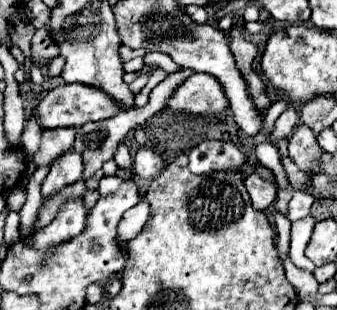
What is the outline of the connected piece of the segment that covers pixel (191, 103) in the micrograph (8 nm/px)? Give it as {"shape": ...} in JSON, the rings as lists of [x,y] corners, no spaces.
{"shape":[[[194,73],[192,79],[176,91],[176,97],[172,97],[168,107],[194,115],[222,115],[228,109],[228,99],[216,77],[208,73]]]}

